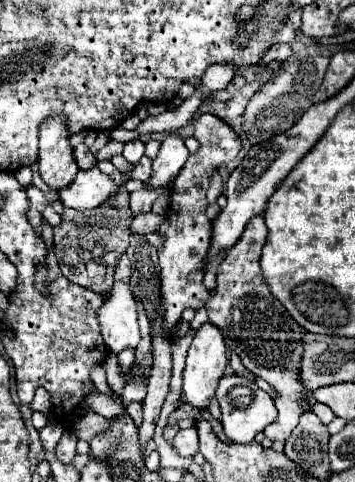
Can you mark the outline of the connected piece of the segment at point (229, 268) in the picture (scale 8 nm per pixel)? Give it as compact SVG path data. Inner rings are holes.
M263 217L251 219L247 231L241 235L239 243L225 255L221 265L217 267L217 293L207 301L205 309L209 313L209 321L221 327L225 343L233 347L233 351L241 357L243 365L257 377L265 379L275 387L279 393L277 405L277 419L265 427L265 437L271 441L285 443L291 431L297 427L301 409L297 401L307 397L303 385L297 379L299 373L299 359L301 359L301 327L291 319L287 309L271 295L267 283L261 277L259 257L261 247L267 239L267 227Z

